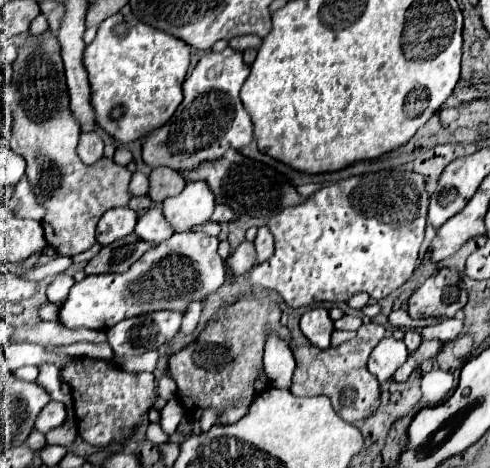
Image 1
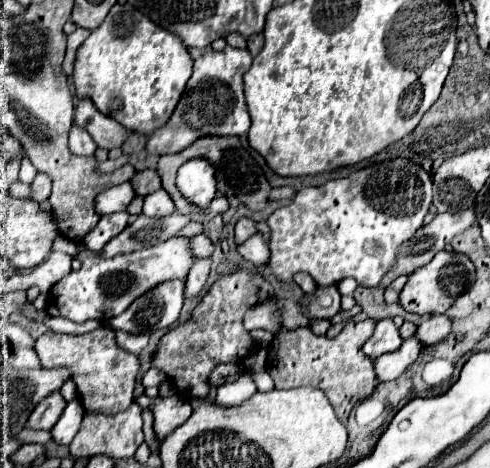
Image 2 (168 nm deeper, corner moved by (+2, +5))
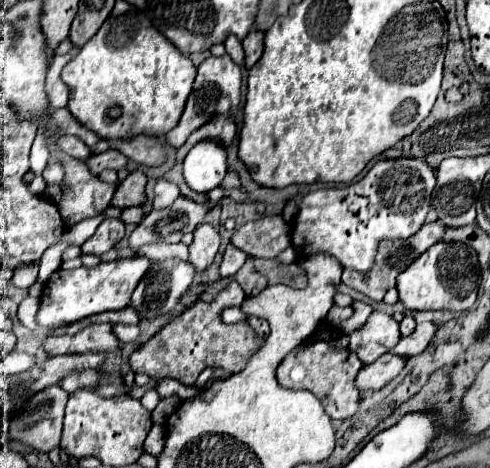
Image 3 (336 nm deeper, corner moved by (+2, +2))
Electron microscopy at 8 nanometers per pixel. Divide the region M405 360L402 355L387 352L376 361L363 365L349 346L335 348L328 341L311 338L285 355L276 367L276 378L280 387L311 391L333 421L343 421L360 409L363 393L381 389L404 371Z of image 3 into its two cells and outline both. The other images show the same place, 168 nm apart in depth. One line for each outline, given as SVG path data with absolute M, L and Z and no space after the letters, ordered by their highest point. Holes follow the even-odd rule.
M311 338L285 355L276 367L276 378L280 387L311 391L333 421L343 421L360 409L363 392L356 387L356 378L363 367L363 362L349 346L335 348L328 341Z
M387 352L376 361L364 365L356 378L356 387L363 393L374 392L393 381L404 371L405 360L402 355Z

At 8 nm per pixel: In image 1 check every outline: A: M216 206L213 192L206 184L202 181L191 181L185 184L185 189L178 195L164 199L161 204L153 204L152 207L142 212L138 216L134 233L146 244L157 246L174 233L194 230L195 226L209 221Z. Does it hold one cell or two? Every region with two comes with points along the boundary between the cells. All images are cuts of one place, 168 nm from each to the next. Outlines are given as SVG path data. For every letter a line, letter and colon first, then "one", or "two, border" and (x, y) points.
A: two, border (161, 204), (162, 215), (174, 232)

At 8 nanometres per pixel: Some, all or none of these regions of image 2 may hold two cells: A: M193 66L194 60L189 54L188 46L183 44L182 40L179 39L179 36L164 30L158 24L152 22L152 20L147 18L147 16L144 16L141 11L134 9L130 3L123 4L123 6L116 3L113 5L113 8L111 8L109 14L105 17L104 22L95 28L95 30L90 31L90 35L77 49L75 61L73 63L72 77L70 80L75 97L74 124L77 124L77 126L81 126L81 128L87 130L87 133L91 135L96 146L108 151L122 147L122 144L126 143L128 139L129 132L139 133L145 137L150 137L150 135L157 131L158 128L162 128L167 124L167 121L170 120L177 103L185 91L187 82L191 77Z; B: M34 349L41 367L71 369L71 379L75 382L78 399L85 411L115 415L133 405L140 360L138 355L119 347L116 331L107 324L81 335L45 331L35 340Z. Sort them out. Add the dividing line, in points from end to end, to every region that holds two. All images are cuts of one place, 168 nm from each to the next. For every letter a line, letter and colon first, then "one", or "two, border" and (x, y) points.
A: two, border (75, 98), (88, 99), (102, 113), (118, 121), (129, 131)
B: one

